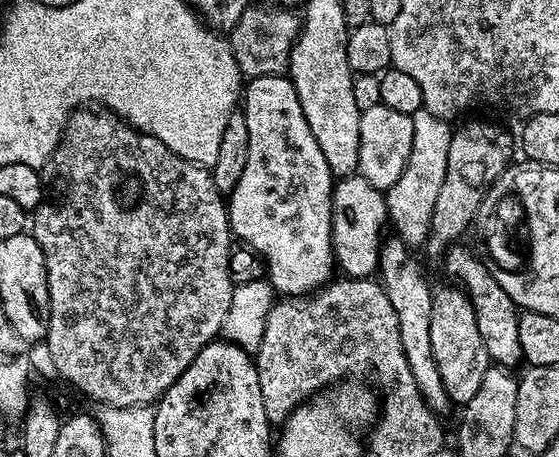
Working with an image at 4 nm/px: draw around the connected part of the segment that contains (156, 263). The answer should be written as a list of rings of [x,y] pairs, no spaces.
[[[79,108],[70,115],[54,150],[52,166],[66,174],[66,195],[59,206],[43,204],[38,207],[32,218],[32,233],[46,257],[50,319],[44,341],[48,352],[52,352],[52,364],[56,364],[58,378],[71,382],[94,404],[128,408],[157,403],[166,389],[186,371],[188,364],[196,360],[198,353],[221,335],[224,316],[228,316],[228,304],[232,304],[235,285],[229,278],[232,235],[227,203],[215,187],[207,167],[176,156],[163,142],[126,125],[117,114],[105,108]]]

